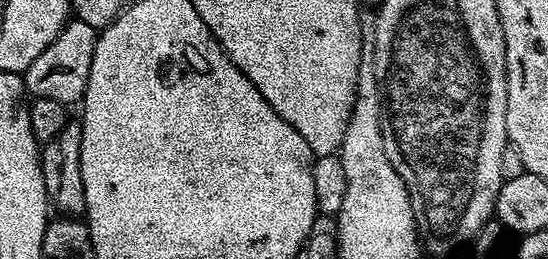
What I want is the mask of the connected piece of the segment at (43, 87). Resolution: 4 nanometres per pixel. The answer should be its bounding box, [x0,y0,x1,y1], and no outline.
[22,17,98,105]

